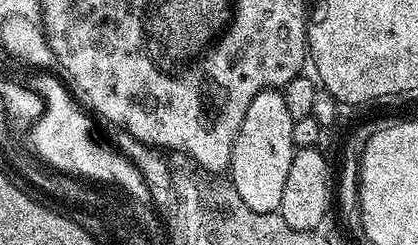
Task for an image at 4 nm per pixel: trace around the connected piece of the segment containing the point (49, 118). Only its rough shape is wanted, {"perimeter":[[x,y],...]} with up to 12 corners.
{"perimeter":[[57,80],[30,81],[47,116],[34,131],[42,163],[145,200],[150,186]]}

